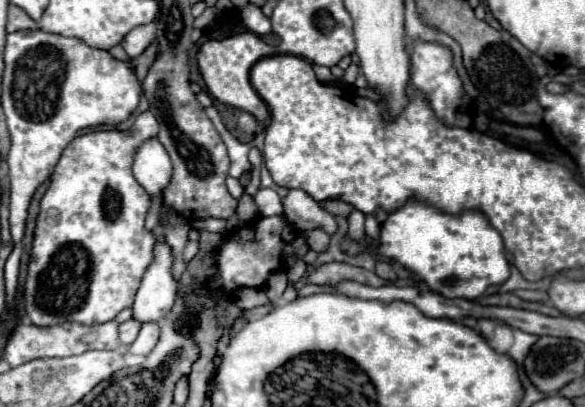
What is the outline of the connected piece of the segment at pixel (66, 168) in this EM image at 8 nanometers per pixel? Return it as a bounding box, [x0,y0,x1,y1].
[24,111,164,327]

